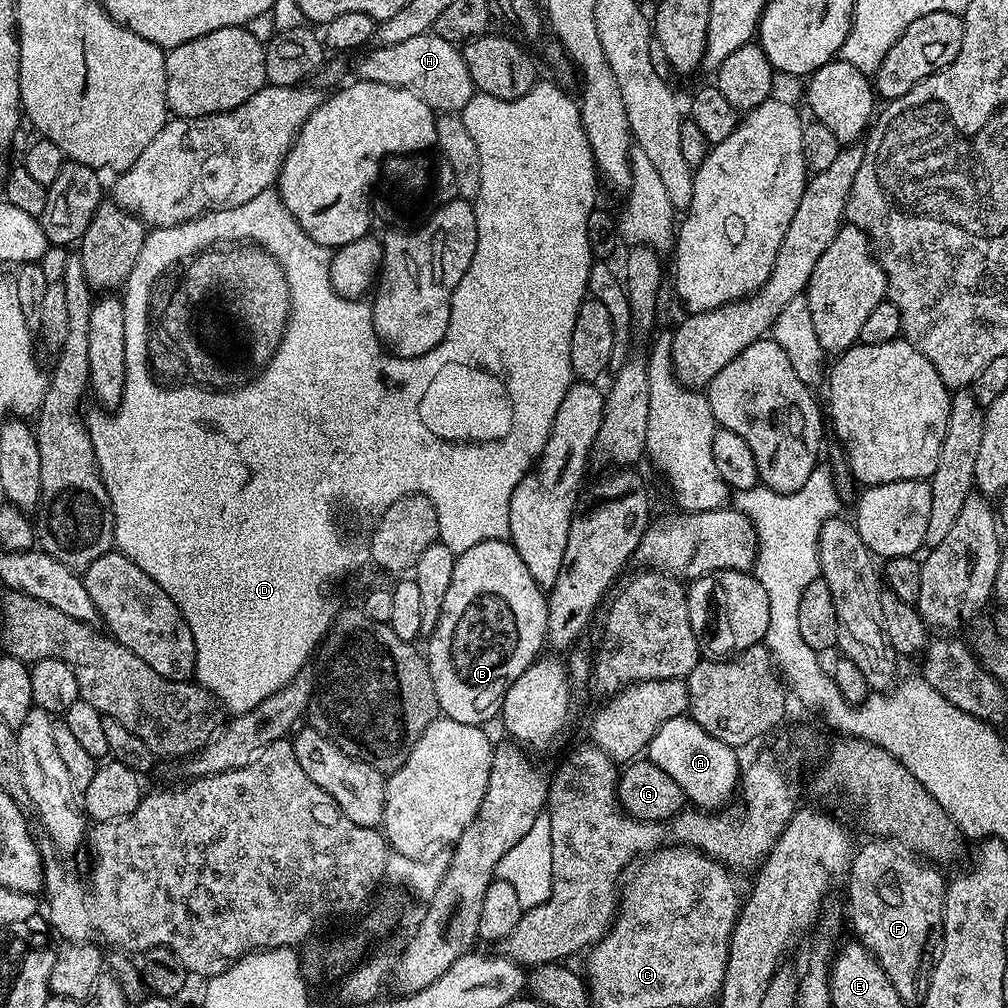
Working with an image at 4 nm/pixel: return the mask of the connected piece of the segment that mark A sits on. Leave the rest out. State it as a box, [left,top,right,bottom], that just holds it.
[646,715,742,809]

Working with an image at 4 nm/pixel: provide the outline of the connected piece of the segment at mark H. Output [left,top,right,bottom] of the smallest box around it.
[355,34,474,114]

